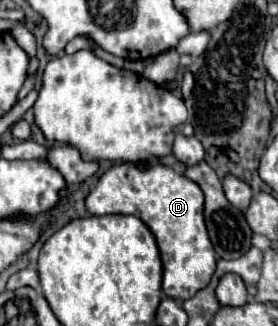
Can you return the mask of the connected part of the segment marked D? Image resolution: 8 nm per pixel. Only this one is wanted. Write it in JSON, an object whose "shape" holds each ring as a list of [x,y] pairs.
{"shape":[[[159,161],[149,163],[149,169],[145,171],[135,163],[119,163],[101,175],[85,203],[91,215],[133,213],[149,225],[157,237],[163,259],[163,291],[171,299],[191,299],[211,281],[215,273],[215,251],[203,219],[203,191],[183,173],[177,173],[173,167],[161,165]]]}

